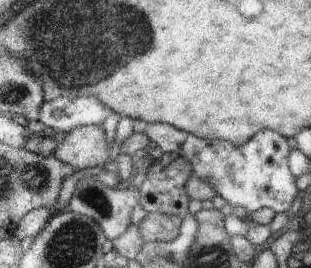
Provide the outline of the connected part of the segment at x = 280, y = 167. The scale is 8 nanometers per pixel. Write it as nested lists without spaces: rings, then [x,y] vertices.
[[[259,130],[259,133],[250,141],[239,145],[230,143],[228,139],[211,141],[200,136],[188,134],[182,144],[180,153],[191,162],[193,175],[208,181],[217,195],[223,197],[228,205],[240,207],[247,214],[254,213],[262,207],[270,207],[275,213],[288,212],[294,197],[294,177],[288,171],[288,145],[287,137],[272,130]]]

